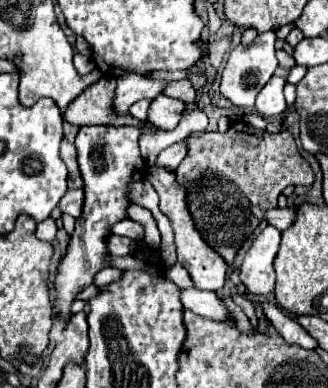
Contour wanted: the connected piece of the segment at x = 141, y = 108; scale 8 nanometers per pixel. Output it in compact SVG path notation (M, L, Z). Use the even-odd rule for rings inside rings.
M149 98L135 102L135 104L131 106L131 114L133 114L135 118L139 118L139 120L143 120L143 122L145 122L145 120L147 120L147 110L149 110L151 102L153 102L153 100L149 100Z

